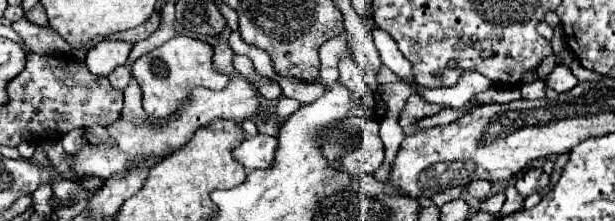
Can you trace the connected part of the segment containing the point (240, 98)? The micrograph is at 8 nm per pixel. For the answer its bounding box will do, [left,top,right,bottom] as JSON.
[73,42,259,180]

